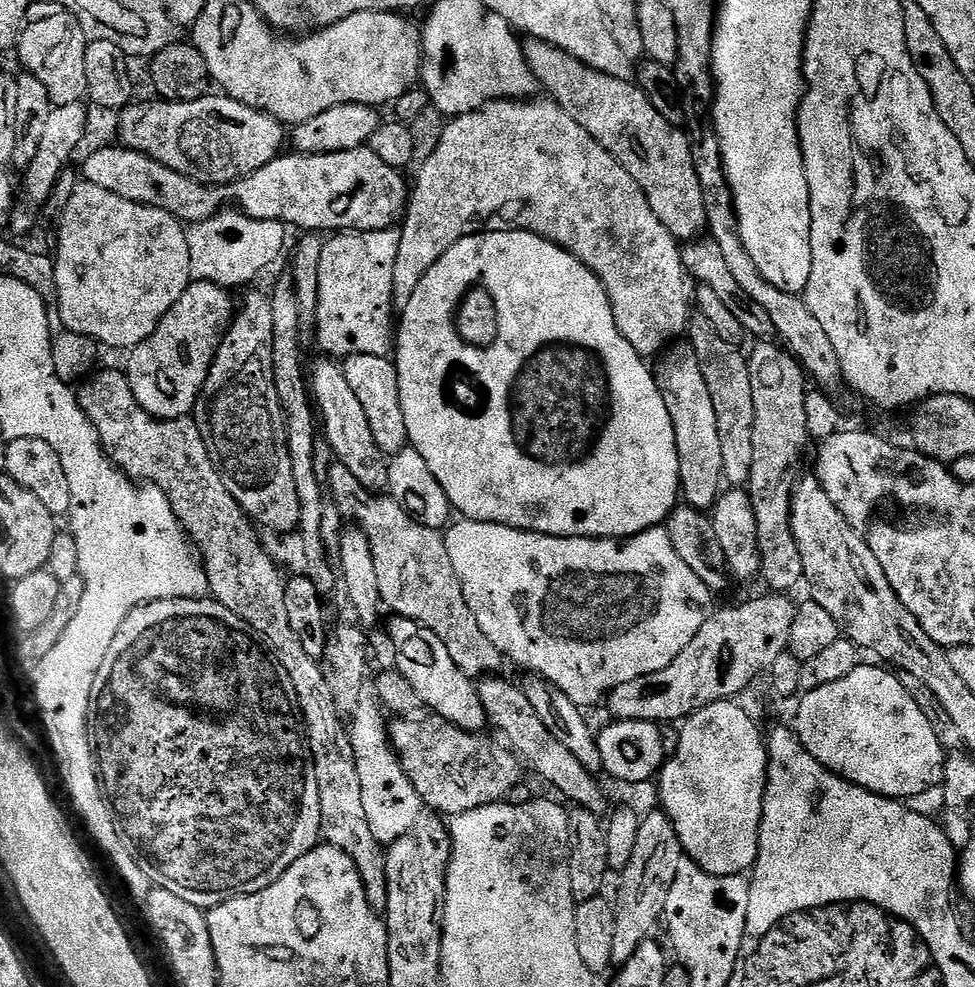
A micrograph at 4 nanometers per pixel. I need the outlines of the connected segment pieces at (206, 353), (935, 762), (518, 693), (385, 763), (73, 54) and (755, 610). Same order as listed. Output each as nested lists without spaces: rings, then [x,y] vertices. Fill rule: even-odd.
[[[196,280],[174,302],[172,309],[158,322],[154,334],[131,349],[126,367],[128,385],[142,410],[159,420],[177,420],[188,416],[204,389],[220,339],[228,331],[234,315],[233,293],[229,289]]]
[[[861,663],[846,678],[838,678],[838,682],[830,682],[830,686],[818,686],[818,690],[803,693],[796,708],[794,731],[806,751],[835,776],[889,800],[908,802],[911,796],[920,796],[943,781],[946,748],[938,742],[930,718],[918,710],[918,702],[910,698],[899,675],[887,667],[872,664]]]
[[[489,674],[476,684],[485,721],[491,727],[493,724],[505,736],[503,739],[507,747],[515,752],[527,767],[529,764],[546,783],[553,784],[565,796],[563,799],[569,805],[585,808],[596,816],[603,817],[609,808],[608,800],[596,781],[599,779],[588,772],[586,766],[582,766],[582,762],[578,762],[578,758],[574,758],[574,754],[570,754],[570,750],[566,750],[566,746],[562,746],[562,742],[558,742],[558,738],[550,734],[550,730],[546,730],[546,725],[538,719],[534,706],[530,706],[530,698],[526,698],[523,687],[519,683],[511,684],[502,677],[500,674]]]
[[[361,699],[356,711],[351,713],[350,735],[354,758],[358,762],[358,782],[362,782],[362,806],[366,810],[366,822],[370,822],[374,838],[387,846],[402,838],[402,834],[406,834],[422,819],[422,805],[420,795],[414,790],[410,778],[406,778],[391,746],[390,732],[386,720],[384,724],[381,705],[369,700]]]
[[[55,10],[41,20],[25,23],[18,37],[18,53],[24,63],[23,71],[38,78],[46,86],[53,105],[70,106],[79,104],[88,95],[86,86],[86,50],[90,43],[78,18],[63,10]]]
[[[768,594],[772,596],[760,596],[757,600],[748,600],[745,604],[740,604],[737,608],[724,608],[713,611],[712,617],[706,622],[706,626],[702,626],[702,630],[698,630],[698,634],[694,634],[694,642],[690,642],[690,646],[686,646],[686,650],[682,650],[682,654],[678,654],[678,658],[674,658],[674,662],[670,662],[670,666],[666,666],[666,670],[658,670],[649,676],[642,678],[634,678],[634,682],[622,682],[622,686],[618,686],[614,691],[608,693],[606,697],[606,705],[608,704],[608,712],[613,721],[617,720],[645,720],[651,724],[657,722],[665,722],[664,720],[677,720],[683,722],[688,717],[693,716],[698,710],[702,710],[706,706],[710,706],[719,700],[730,700],[739,697],[739,692],[744,692],[756,679],[763,677],[768,669],[774,666],[774,662],[778,659],[778,654],[788,651],[788,643],[790,642],[790,626],[794,626],[794,614],[797,605],[791,604],[784,594]]]

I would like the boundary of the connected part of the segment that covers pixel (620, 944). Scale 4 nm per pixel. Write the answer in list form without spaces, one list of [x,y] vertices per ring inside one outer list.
[[[655,810],[645,815],[638,826],[638,839],[634,845],[634,854],[630,862],[619,873],[620,889],[614,897],[614,948],[613,965],[627,962],[630,954],[638,950],[643,940],[649,939],[661,923],[666,910],[666,898],[670,898],[670,886],[674,886],[674,877],[678,875],[678,862],[685,856],[672,820],[663,811]]]

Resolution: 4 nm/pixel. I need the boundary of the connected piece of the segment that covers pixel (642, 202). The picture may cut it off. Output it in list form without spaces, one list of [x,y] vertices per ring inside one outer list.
[[[532,98],[527,102],[523,100],[495,100],[493,104],[479,108],[477,112],[457,116],[445,123],[442,142],[438,142],[438,150],[434,150],[434,154],[419,165],[420,173],[417,174],[416,184],[414,180],[414,187],[408,197],[408,206],[400,228],[398,262],[394,262],[393,305],[397,309],[403,310],[406,302],[410,302],[418,282],[422,282],[422,278],[426,278],[426,270],[430,270],[430,266],[434,266],[434,262],[438,262],[438,258],[442,258],[442,254],[446,254],[446,250],[450,250],[450,246],[462,242],[462,238],[476,236],[479,232],[502,232],[505,230],[532,232],[535,236],[546,238],[557,244],[562,250],[574,254],[574,258],[578,258],[578,262],[585,264],[600,279],[608,295],[608,301],[612,304],[614,322],[617,330],[622,334],[622,338],[626,338],[626,342],[630,342],[630,346],[634,346],[634,350],[639,356],[656,358],[673,341],[683,337],[688,330],[690,288],[688,292],[689,281],[686,279],[684,263],[680,257],[681,245],[672,237],[670,230],[666,230],[666,226],[662,226],[662,222],[658,222],[658,214],[654,214],[654,210],[650,210],[650,202],[646,198],[642,186],[638,186],[638,182],[634,182],[634,178],[630,178],[630,174],[626,174],[626,170],[616,161],[614,154],[607,152],[596,139],[590,134],[586,134],[586,130],[582,130],[582,126],[578,126],[578,122],[574,122],[574,118],[570,118],[570,114],[566,114],[566,110],[562,110],[551,99],[540,99]]]

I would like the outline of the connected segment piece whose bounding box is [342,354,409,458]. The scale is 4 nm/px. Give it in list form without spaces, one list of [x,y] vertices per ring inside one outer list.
[[[354,354],[343,361],[342,367],[346,382],[350,382],[350,390],[354,390],[358,402],[362,402],[362,410],[366,410],[370,431],[374,433],[374,442],[378,442],[384,455],[391,458],[409,447],[406,414],[402,414],[402,398],[395,363],[388,356]]]

